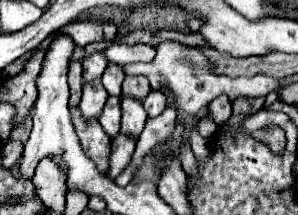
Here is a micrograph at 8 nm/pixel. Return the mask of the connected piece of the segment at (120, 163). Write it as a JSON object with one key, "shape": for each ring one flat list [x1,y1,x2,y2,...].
{"shape":[[118,134,112,140,112,154,110,154,110,168,108,168,110,180,118,178,124,172,124,168,130,164,134,146,136,146,136,140,132,140,130,136,124,136,124,134]]}

